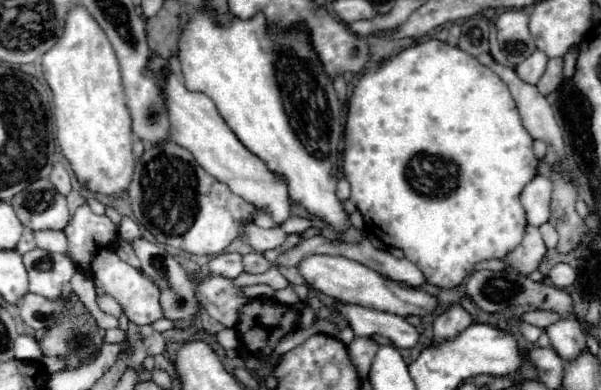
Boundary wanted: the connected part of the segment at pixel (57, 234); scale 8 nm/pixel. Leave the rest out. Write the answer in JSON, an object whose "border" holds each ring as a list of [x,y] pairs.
{"border":[[[36,231],[34,233],[36,237],[36,243],[40,249],[46,249],[46,251],[54,251],[54,253],[60,253],[60,255],[70,255],[68,251],[68,239],[62,231]]]}

